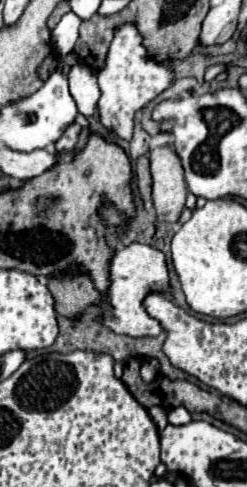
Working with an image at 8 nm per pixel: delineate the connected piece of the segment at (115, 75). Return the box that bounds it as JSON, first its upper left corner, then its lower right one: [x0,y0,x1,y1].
[98,24,172,140]

